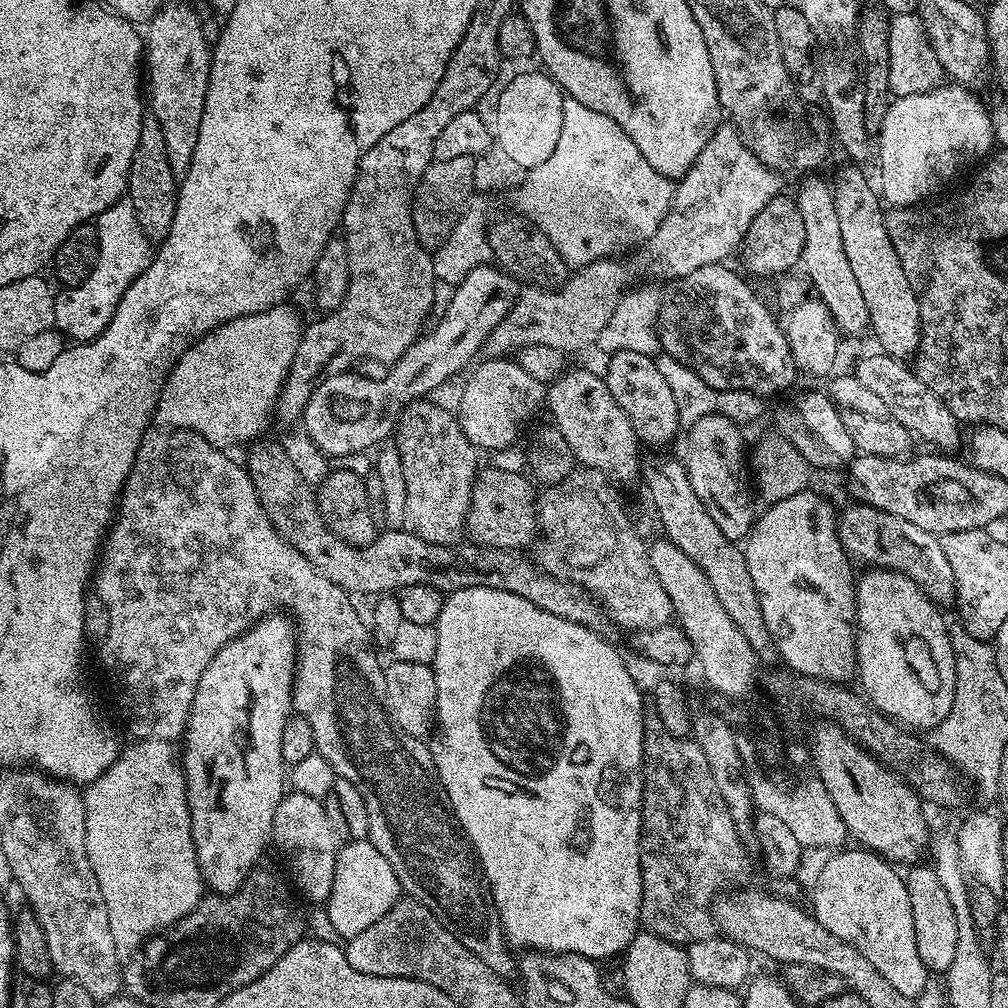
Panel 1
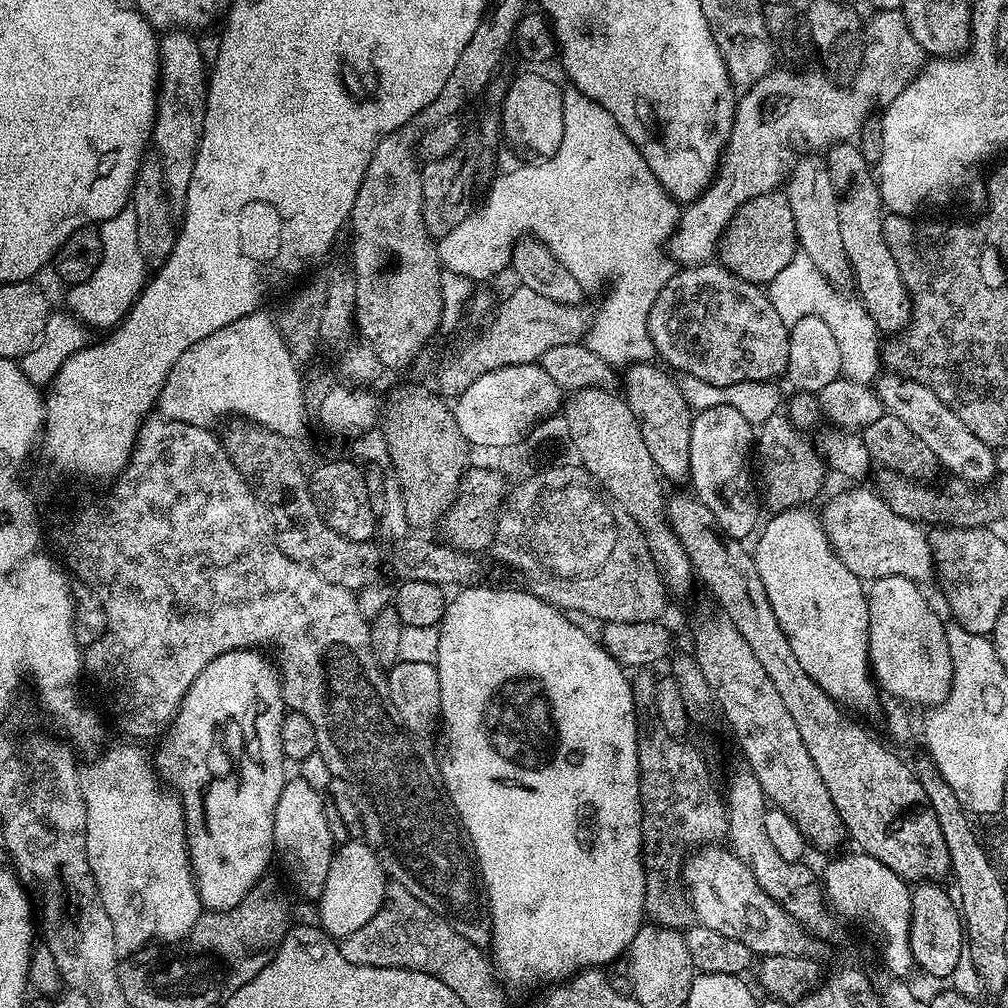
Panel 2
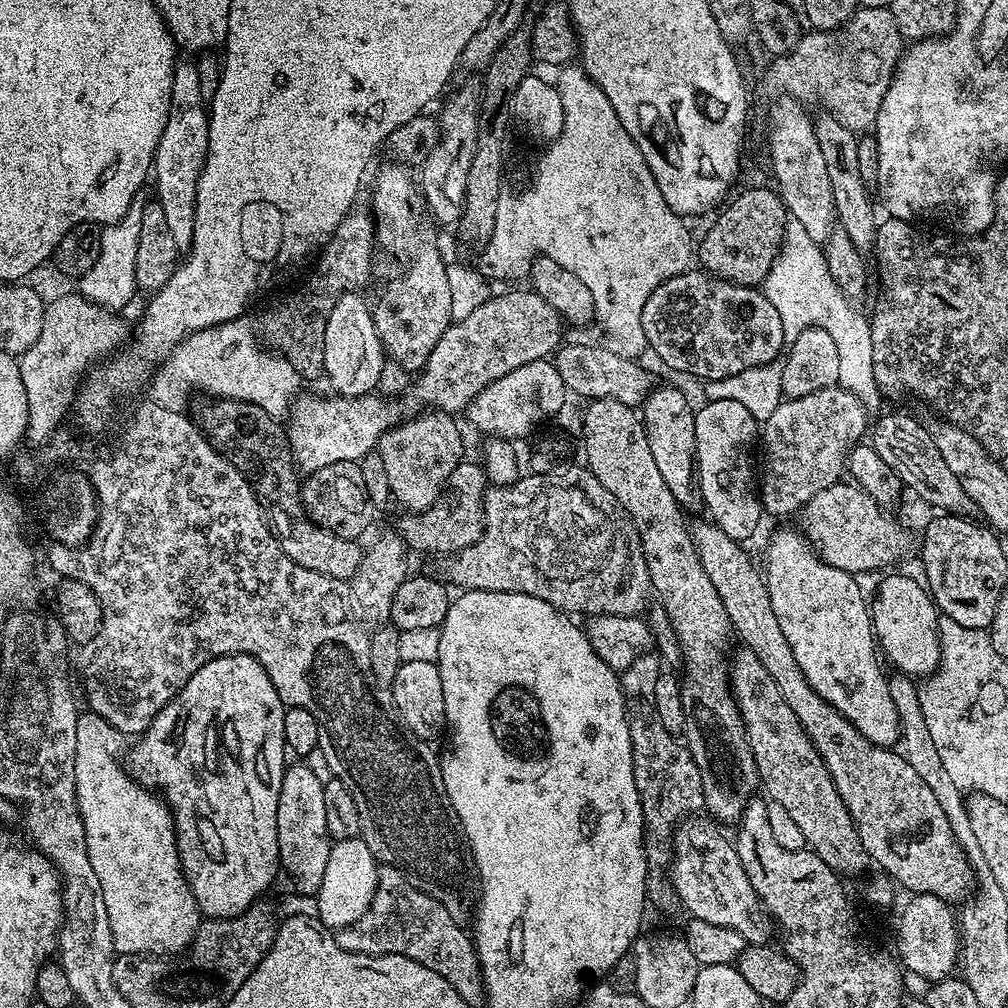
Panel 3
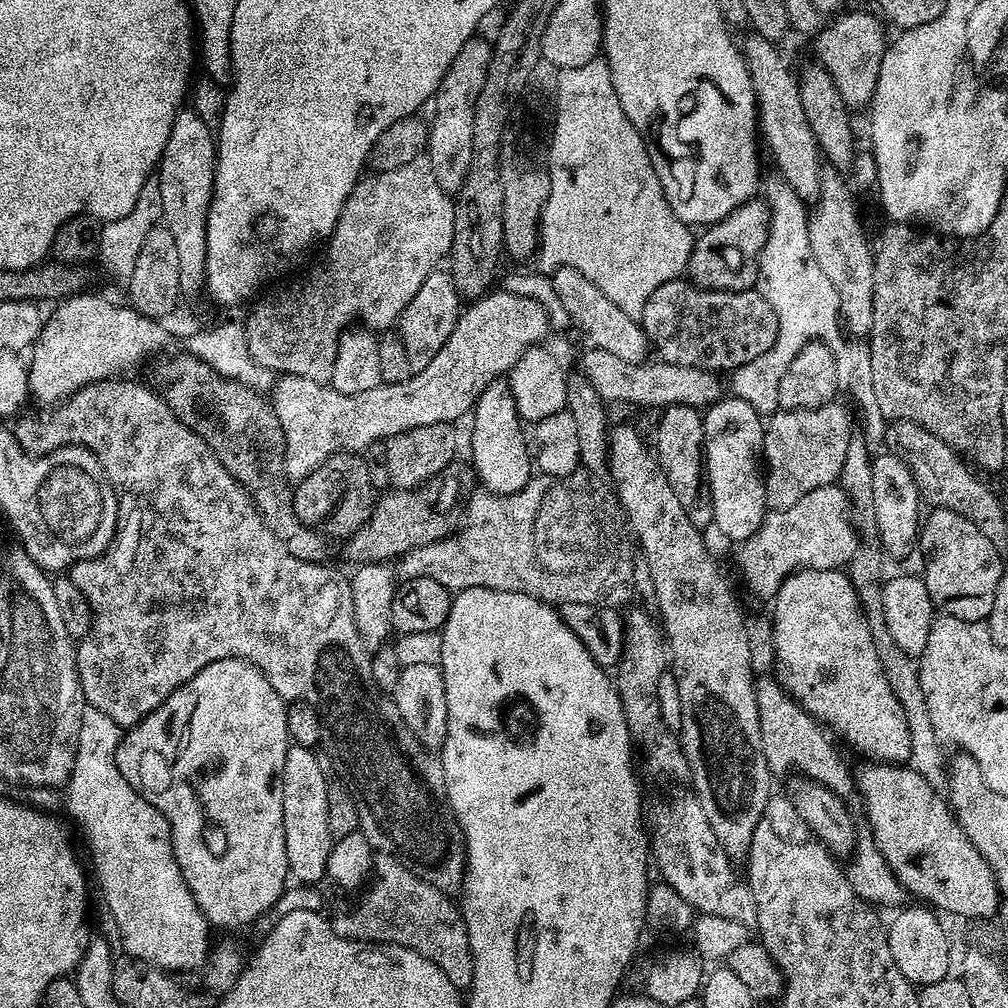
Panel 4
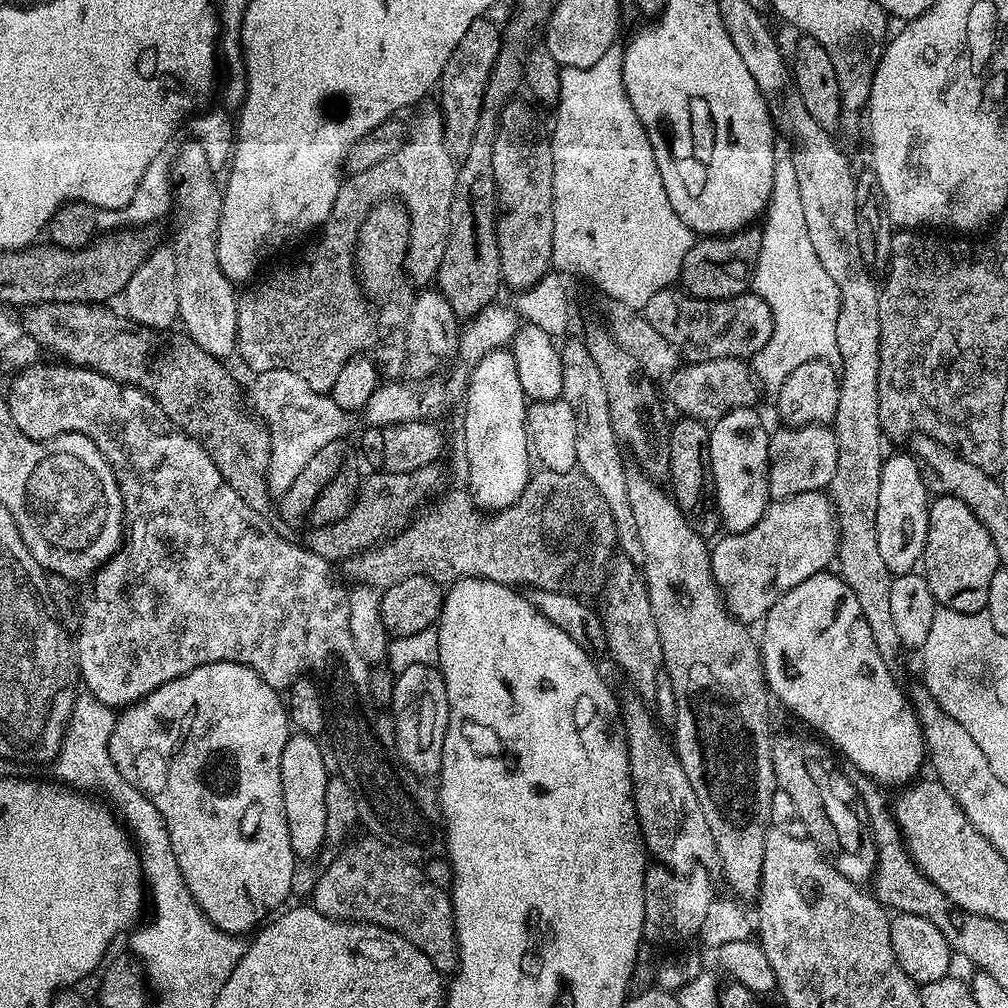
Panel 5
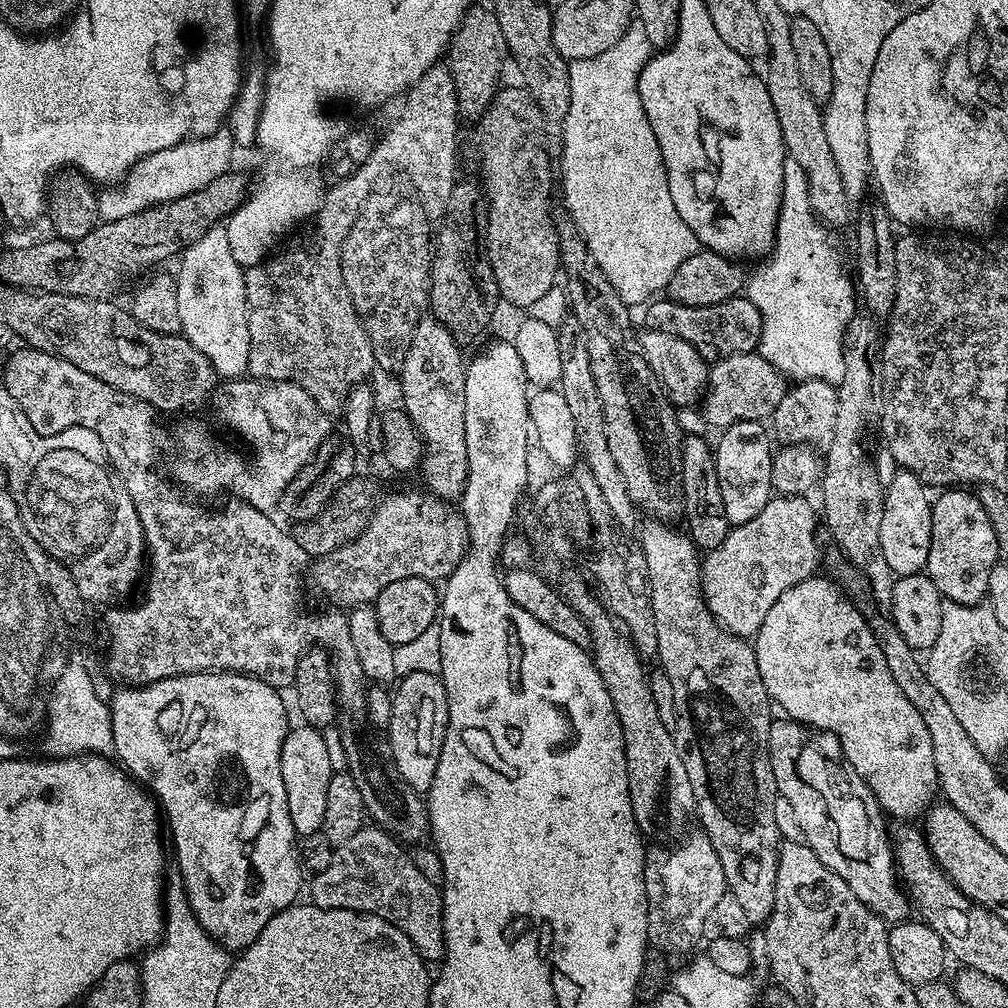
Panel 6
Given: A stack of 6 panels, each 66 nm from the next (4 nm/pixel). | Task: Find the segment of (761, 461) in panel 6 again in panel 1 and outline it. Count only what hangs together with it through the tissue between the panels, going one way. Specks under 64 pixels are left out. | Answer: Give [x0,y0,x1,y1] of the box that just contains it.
[686,412,754,542]

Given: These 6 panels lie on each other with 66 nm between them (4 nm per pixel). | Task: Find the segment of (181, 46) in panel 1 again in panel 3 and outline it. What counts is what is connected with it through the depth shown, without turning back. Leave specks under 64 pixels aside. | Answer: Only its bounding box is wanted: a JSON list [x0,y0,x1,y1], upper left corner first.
[154,63,208,250]

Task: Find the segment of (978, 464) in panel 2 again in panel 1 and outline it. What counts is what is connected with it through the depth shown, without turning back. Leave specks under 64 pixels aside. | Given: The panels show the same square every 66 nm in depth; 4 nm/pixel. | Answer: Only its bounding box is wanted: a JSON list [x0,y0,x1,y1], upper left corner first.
[854,354,962,450]

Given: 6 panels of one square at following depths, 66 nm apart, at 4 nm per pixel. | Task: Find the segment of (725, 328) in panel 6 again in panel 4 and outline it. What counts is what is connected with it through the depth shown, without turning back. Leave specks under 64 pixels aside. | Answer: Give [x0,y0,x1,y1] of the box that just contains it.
[638,278,778,374]

